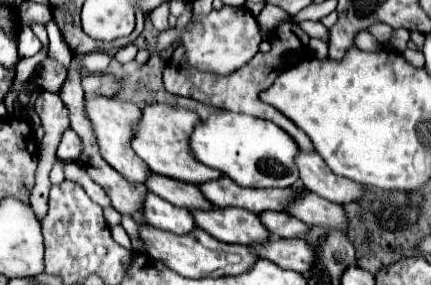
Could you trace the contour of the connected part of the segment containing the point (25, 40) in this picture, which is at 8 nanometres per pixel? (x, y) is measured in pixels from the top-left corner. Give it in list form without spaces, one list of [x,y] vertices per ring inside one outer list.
[[[27,24],[21,26],[19,30],[19,36],[17,36],[17,44],[19,44],[19,56],[21,58],[29,58],[29,56],[35,56],[39,52],[39,48],[43,46],[37,36],[31,32],[31,28]]]

